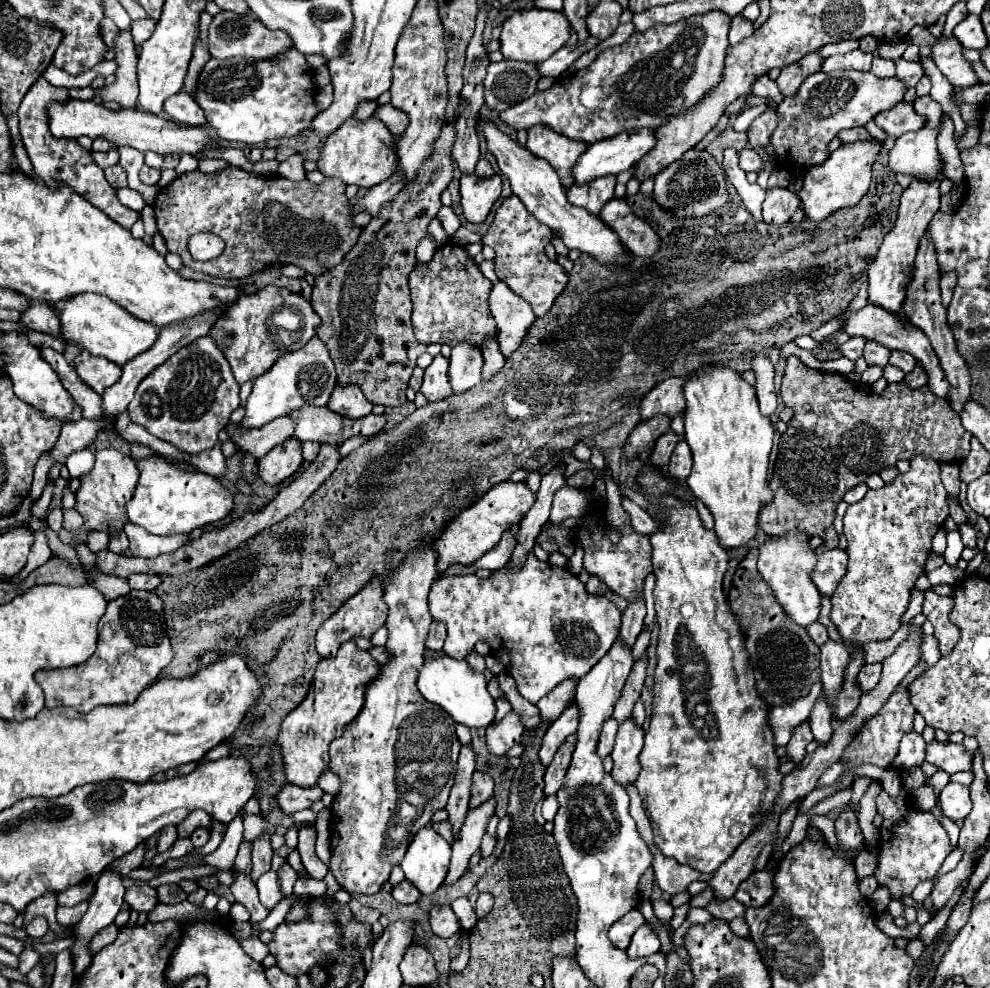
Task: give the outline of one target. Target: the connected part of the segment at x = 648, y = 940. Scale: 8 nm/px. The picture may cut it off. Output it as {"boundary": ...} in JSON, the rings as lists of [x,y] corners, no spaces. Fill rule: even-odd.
{"boundary":[[[643,924],[631,938],[631,944],[627,948],[627,956],[629,958],[643,958],[643,956],[651,956],[655,952],[659,952],[661,948],[661,942],[657,938],[657,934],[647,926]]]}

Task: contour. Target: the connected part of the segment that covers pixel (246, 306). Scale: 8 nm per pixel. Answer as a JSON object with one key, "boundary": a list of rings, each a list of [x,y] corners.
{"boundary":[[[265,286],[255,294],[241,296],[227,310],[227,316],[213,324],[209,336],[217,342],[229,360],[237,384],[243,384],[267,372],[285,352],[293,352],[305,346],[307,340],[313,338],[319,322],[321,318],[311,308],[309,300],[305,300],[301,294],[295,294],[289,288]]]}

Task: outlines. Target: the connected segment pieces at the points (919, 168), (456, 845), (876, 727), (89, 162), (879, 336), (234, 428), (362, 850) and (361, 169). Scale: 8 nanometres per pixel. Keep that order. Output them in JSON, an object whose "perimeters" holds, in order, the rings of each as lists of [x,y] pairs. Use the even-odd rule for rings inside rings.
{"perimeters":[[[[921,128],[895,140],[889,152],[889,168],[893,172],[911,174],[913,178],[933,180],[939,174],[941,158],[937,152],[937,130]]],[[[493,796],[487,802],[483,802],[481,806],[477,806],[477,808],[467,812],[465,824],[461,826],[461,836],[451,846],[453,848],[453,856],[451,856],[451,866],[449,866],[445,884],[453,884],[453,882],[457,882],[465,874],[469,858],[481,846],[481,838],[485,834],[489,818],[495,814],[495,806],[497,806],[497,800]]],[[[895,688],[895,692],[887,698],[887,704],[883,704],[881,710],[873,718],[869,718],[865,724],[861,724],[861,728],[855,734],[855,738],[843,750],[841,762],[845,764],[845,770],[841,774],[837,790],[849,790],[849,788],[853,788],[853,782],[859,776],[853,776],[851,770],[857,768],[857,766],[861,766],[861,764],[873,764],[873,766],[879,766],[883,770],[889,770],[891,764],[893,764],[893,760],[895,760],[895,756],[897,756],[897,752],[899,752],[901,738],[907,732],[913,730],[913,716],[915,716],[915,706],[909,700],[909,690],[907,688]]],[[[39,78],[33,84],[33,88],[29,88],[29,92],[25,94],[25,98],[19,106],[19,112],[17,112],[19,114],[19,130],[21,130],[21,138],[27,148],[27,154],[31,158],[31,164],[35,168],[35,174],[49,188],[59,188],[61,184],[73,188],[79,196],[89,200],[95,208],[105,212],[111,220],[115,220],[123,228],[131,228],[137,222],[139,212],[135,212],[119,202],[115,188],[109,186],[103,170],[97,168],[97,164],[93,162],[91,152],[83,150],[77,144],[77,140],[57,140],[53,136],[49,136],[49,126],[47,126],[49,118],[45,116],[45,104],[49,104],[49,100],[67,100],[67,96],[69,96],[69,92],[65,88],[55,88],[45,78]]],[[[867,304],[865,308],[853,312],[853,314],[845,314],[845,320],[843,320],[843,328],[841,332],[845,332],[847,336],[861,336],[865,340],[875,340],[891,350],[905,350],[909,352],[911,356],[917,358],[917,362],[921,364],[921,368],[927,372],[929,376],[929,390],[939,396],[939,398],[947,398],[949,394],[949,382],[945,380],[945,374],[939,366],[939,358],[937,354],[933,352],[933,346],[929,344],[929,338],[913,324],[905,324],[901,322],[899,316],[889,316],[889,312],[885,312],[883,308],[873,308],[873,304]]],[[[277,418],[261,428],[243,428],[241,424],[229,422],[227,424],[227,434],[229,440],[245,454],[255,456],[257,460],[263,458],[273,446],[285,442],[287,438],[293,436],[293,420],[289,418]]],[[[421,544],[385,584],[383,600],[389,606],[389,638],[385,648],[393,654],[393,660],[381,666],[381,676],[369,684],[365,708],[359,712],[357,722],[353,720],[343,736],[331,744],[329,770],[341,778],[341,788],[331,806],[329,868],[339,886],[349,894],[371,896],[381,890],[391,868],[405,856],[417,830],[425,828],[431,822],[431,816],[445,808],[453,786],[461,750],[455,736],[455,724],[443,708],[427,702],[417,690],[425,636],[433,620],[429,616],[427,594],[437,578],[435,562],[437,554],[431,550],[431,544]],[[407,792],[417,792],[425,798],[425,804],[415,818],[403,818],[399,814],[397,804]]],[[[369,118],[365,122],[359,120],[345,120],[345,124],[333,132],[325,146],[321,148],[317,168],[327,178],[339,178],[345,184],[357,184],[361,188],[371,188],[379,184],[381,180],[389,178],[393,170],[397,168],[397,154],[391,132],[375,118]]]]}

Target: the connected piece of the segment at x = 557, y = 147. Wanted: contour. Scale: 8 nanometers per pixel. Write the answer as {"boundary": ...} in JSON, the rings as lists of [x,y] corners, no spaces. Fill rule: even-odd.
{"boundary":[[[537,124],[529,130],[525,148],[533,156],[547,160],[555,168],[555,172],[559,174],[563,188],[569,188],[575,182],[571,178],[571,170],[573,170],[577,158],[585,152],[587,144],[577,142],[577,140],[569,140],[567,136],[561,136],[561,134],[553,132],[551,128]]]}

